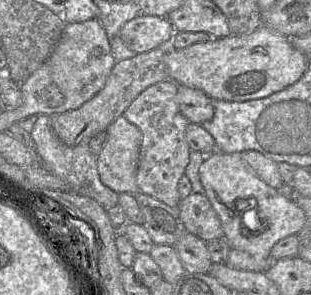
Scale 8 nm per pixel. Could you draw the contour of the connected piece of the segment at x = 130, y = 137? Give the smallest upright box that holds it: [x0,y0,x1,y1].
[97,115,142,194]

